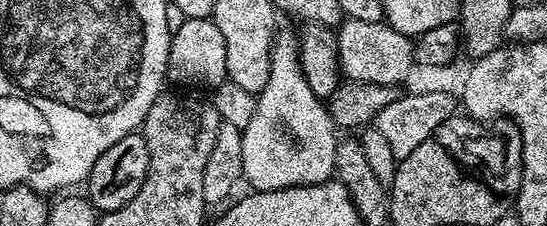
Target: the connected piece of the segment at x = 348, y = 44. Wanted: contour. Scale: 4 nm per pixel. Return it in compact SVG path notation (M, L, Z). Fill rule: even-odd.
M345 20L336 34L340 71L347 80L379 85L400 85L414 70L416 50L413 38L394 31L384 21Z

